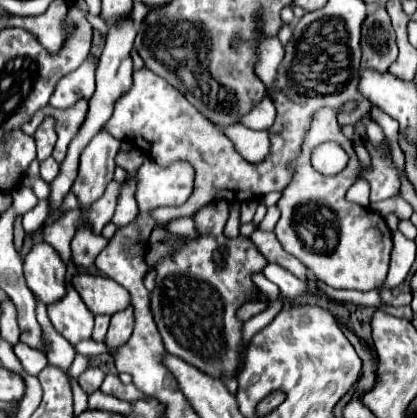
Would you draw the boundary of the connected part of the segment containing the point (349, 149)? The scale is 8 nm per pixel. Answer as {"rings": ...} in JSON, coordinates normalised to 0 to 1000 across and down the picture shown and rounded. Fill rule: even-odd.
{"rings":[[[770,261],[755,275],[731,328],[727,366],[703,400],[707,428],[683,447],[679,471],[664,486],[674,524],[659,538],[659,562],[679,596],[712,615],[765,672],[794,682],[799,691],[890,696],[914,687],[928,663],[933,605],[942,591],[938,553],[909,510],[827,476],[832,452],[856,433],[861,380],[847,361],[847,342],[818,323],[803,266]],[[779,337],[813,342],[837,371],[832,400],[808,419],[770,419],[746,395],[746,361]]]}

